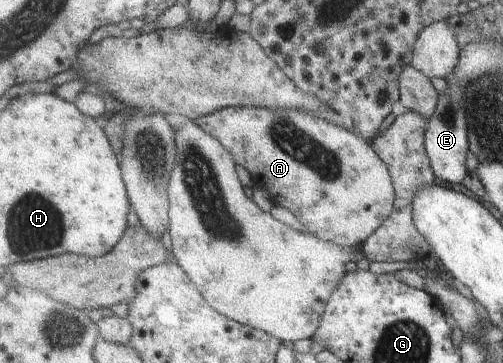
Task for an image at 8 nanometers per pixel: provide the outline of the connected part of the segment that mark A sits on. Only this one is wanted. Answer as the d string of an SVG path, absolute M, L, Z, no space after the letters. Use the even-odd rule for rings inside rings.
M258 107L226 108L199 117L196 122L226 146L234 155L235 164L239 163L251 171L255 181L271 193L271 199L277 205L285 207L307 232L319 239L347 248L363 246L394 212L396 192L386 163L374 151L371 143L351 133L342 124L333 125L299 109Z

